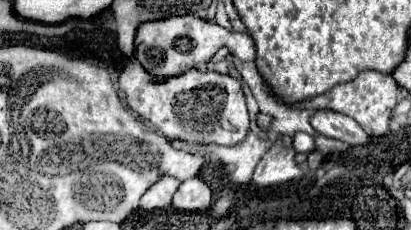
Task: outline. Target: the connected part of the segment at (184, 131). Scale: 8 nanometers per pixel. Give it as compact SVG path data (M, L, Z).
M132 56L122 70L118 84L128 98L128 106L168 140L180 138L186 142L214 142L230 146L248 134L250 118L246 96L242 92L240 80L232 78L230 74L192 68L180 76L162 78L148 74L144 66L140 66L140 62Z

